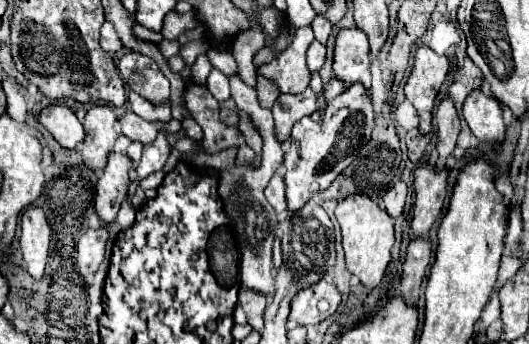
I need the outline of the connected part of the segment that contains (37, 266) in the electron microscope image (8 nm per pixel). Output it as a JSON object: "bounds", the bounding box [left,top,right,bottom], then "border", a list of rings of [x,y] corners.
{"bounds":[20,208,52,280],"border":[[[28,208],[20,220],[20,230],[20,250],[24,256],[24,268],[32,278],[40,280],[44,276],[52,234],[46,214],[40,208]]]}

